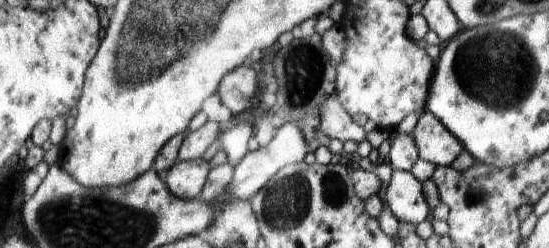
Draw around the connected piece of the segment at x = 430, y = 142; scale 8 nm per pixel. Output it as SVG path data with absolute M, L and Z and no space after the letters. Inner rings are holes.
M428 111L419 116L413 134L419 157L435 167L451 167L451 162L466 150L464 144Z

